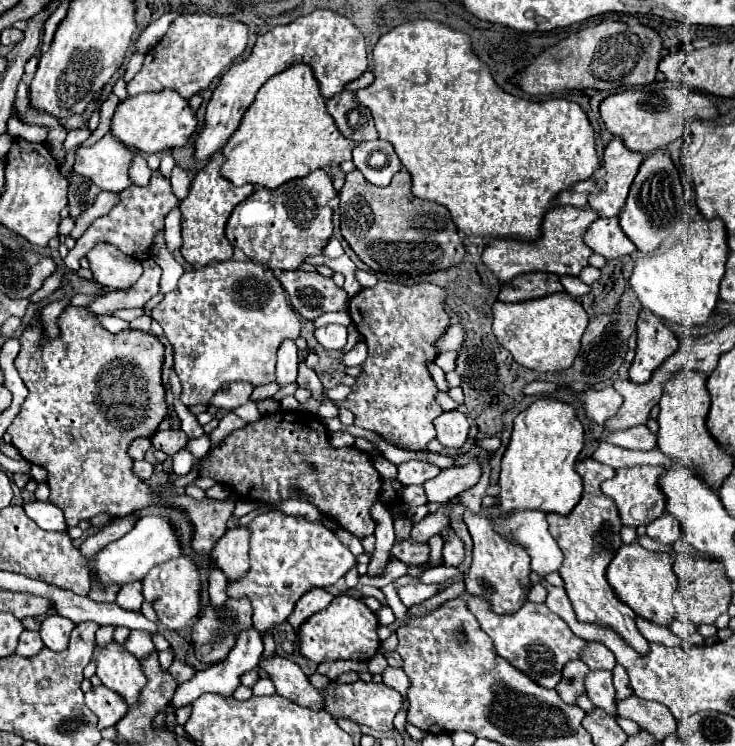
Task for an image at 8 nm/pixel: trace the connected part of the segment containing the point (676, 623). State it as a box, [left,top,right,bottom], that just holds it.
[669,620,697,640]

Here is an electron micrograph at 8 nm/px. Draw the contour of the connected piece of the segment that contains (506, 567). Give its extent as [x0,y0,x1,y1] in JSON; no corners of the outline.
[463,510,531,614]

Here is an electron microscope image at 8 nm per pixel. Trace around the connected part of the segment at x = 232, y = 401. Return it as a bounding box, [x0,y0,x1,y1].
[211,382,253,410]

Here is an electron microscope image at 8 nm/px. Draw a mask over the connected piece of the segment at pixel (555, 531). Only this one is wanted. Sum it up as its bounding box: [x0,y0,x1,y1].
[547,458,649,654]

